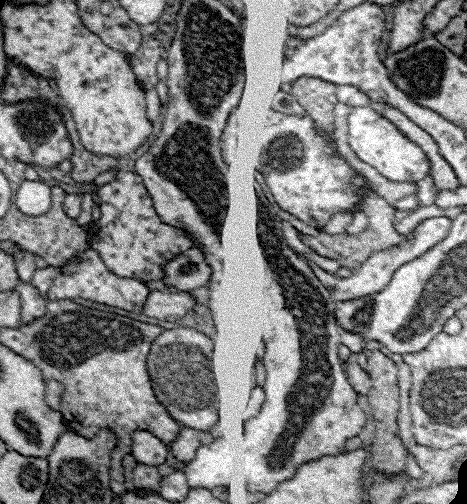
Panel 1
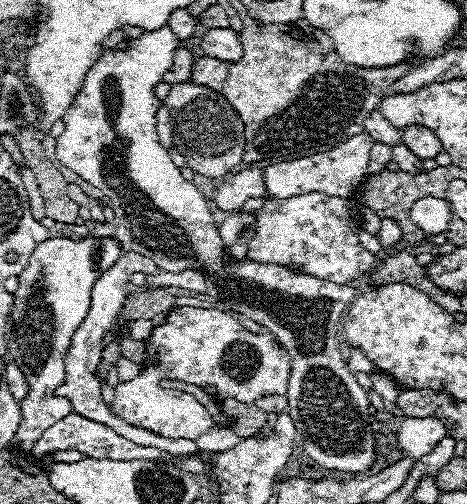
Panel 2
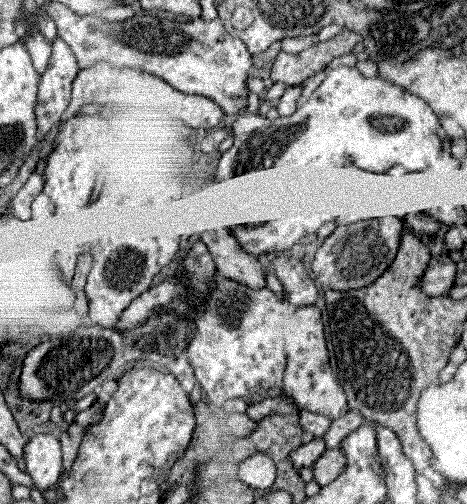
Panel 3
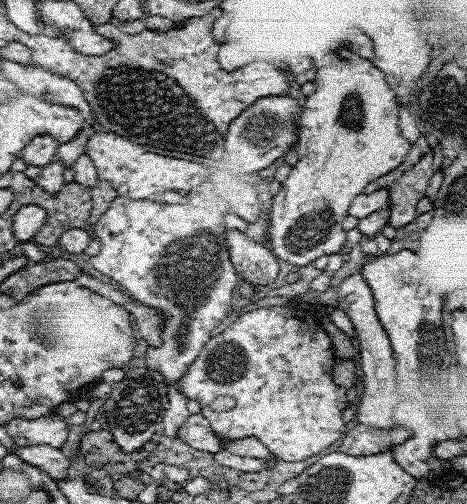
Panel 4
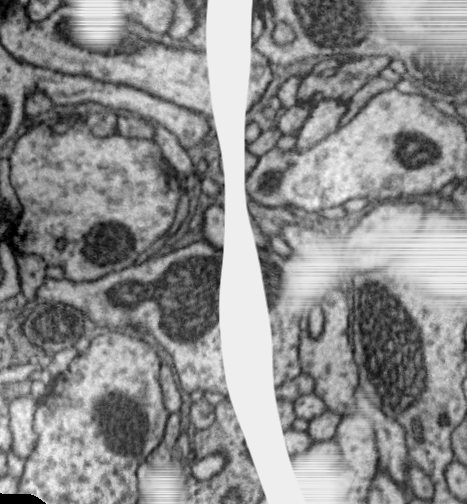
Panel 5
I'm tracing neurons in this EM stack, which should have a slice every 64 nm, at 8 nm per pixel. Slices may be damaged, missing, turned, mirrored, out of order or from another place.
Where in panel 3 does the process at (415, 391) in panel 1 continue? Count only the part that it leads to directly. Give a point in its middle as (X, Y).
(288, 0)

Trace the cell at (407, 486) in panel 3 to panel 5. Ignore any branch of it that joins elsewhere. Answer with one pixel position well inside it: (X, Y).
(388, 434)

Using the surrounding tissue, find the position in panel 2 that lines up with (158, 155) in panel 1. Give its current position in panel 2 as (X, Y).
(329, 312)

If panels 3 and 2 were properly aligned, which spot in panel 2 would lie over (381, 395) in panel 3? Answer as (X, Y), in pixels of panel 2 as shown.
(352, 98)

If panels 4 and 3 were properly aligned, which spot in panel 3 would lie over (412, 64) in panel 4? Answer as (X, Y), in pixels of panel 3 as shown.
(431, 71)

